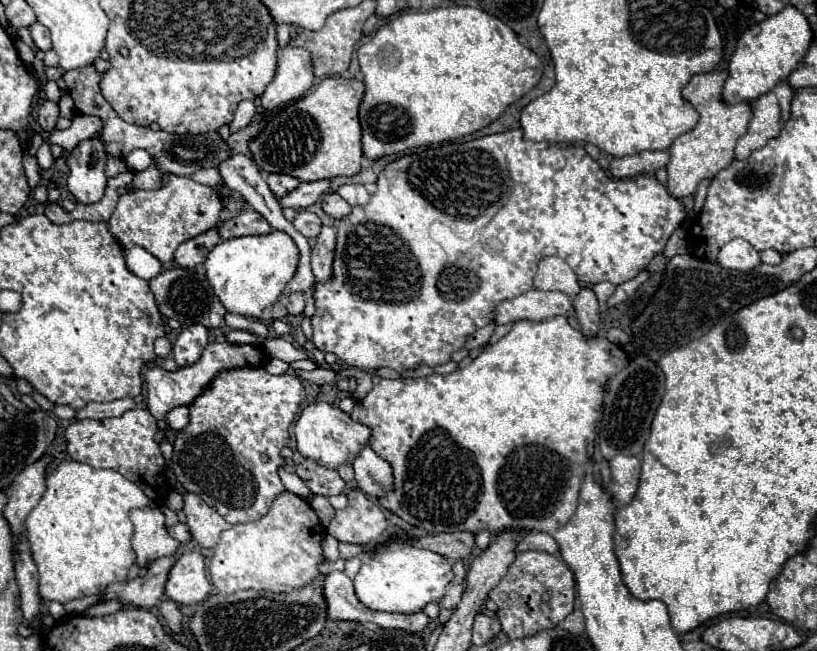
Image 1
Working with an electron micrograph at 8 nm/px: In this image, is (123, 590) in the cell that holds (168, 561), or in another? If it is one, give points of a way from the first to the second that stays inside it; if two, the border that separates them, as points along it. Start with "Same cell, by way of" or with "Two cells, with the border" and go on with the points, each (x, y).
Same cell, by way of (158, 581), (137, 598)

